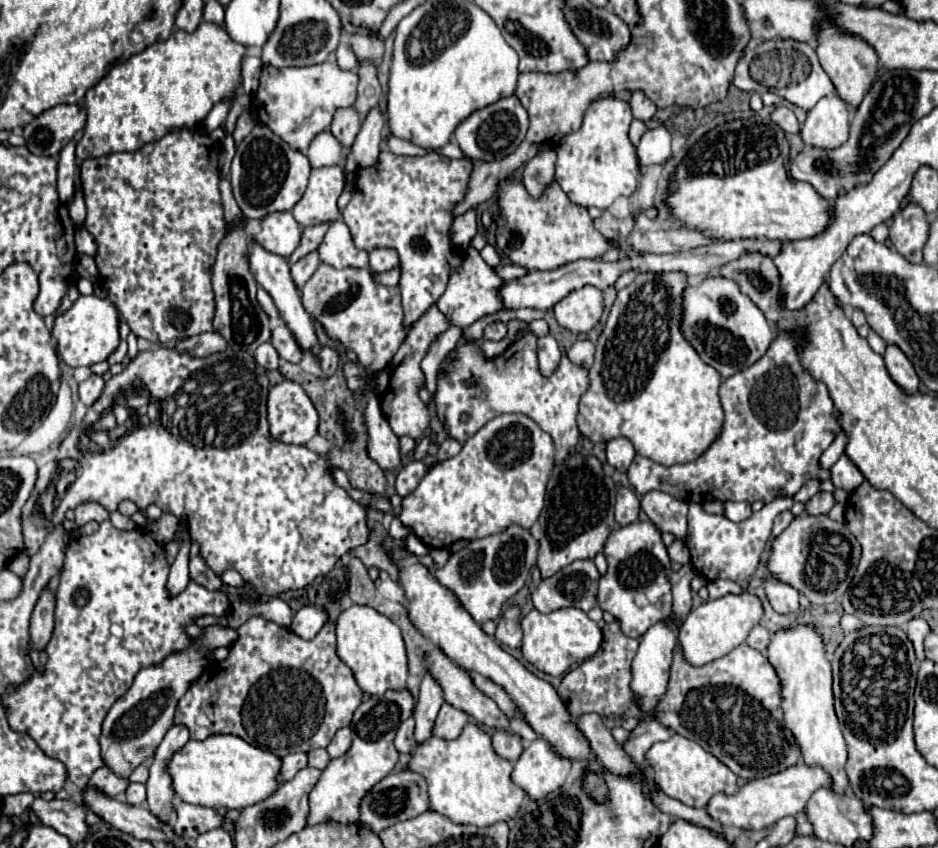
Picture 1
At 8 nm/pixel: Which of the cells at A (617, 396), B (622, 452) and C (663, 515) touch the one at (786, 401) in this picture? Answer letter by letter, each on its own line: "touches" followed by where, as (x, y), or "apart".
A: touches (705, 450)
B: touches (630, 463)
C: touches (665, 492)

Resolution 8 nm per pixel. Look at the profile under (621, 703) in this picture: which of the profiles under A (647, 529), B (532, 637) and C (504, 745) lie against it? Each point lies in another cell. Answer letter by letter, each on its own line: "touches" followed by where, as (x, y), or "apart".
A: touches (624, 632)
B: touches (589, 656)
C: apart

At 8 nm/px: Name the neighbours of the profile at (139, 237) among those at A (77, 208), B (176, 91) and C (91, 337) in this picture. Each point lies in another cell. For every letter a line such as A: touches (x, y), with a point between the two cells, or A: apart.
A: touches (84, 204)
B: touches (141, 146)
C: touches (113, 304)

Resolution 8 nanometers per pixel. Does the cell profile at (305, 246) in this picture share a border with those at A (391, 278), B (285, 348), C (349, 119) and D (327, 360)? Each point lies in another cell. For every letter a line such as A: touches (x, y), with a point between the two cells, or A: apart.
A: apart
B: apart
C: apart
D: apart

